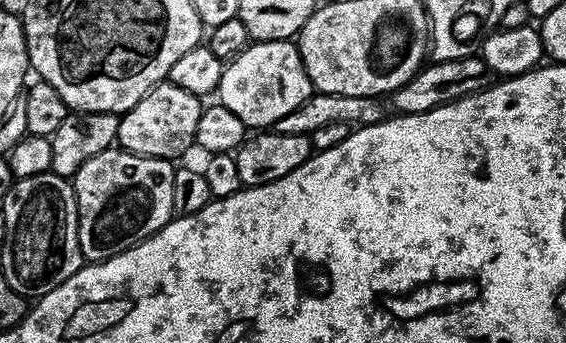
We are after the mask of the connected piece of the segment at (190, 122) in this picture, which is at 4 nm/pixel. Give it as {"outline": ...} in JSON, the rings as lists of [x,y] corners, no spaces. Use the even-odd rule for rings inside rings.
{"outline":[[[169,81],[157,83],[144,98],[136,101],[132,110],[119,118],[117,146],[144,157],[177,160],[177,155],[195,146],[196,125],[203,106],[203,100],[188,93],[188,89],[180,89],[180,85]]]}

